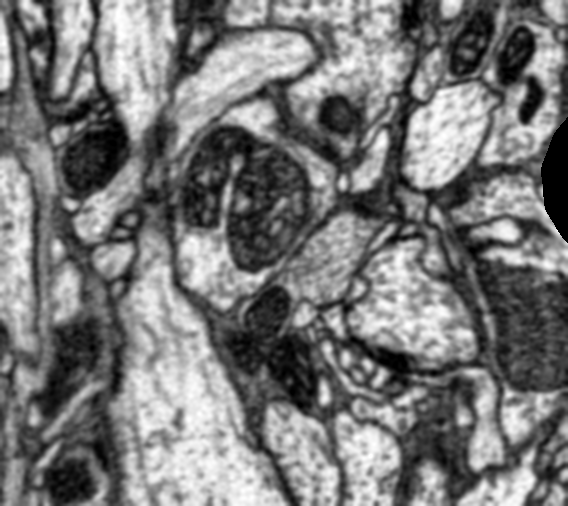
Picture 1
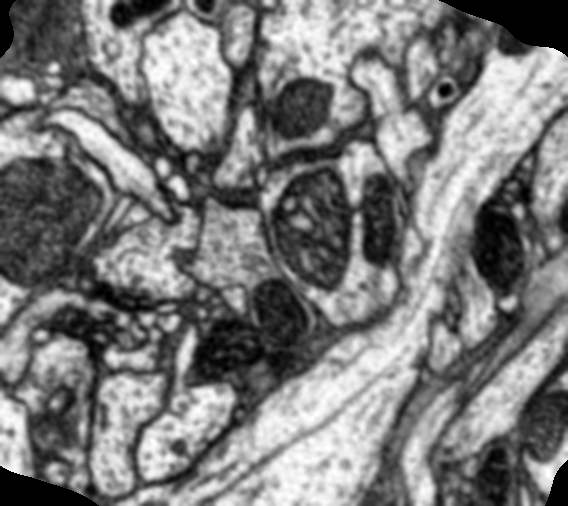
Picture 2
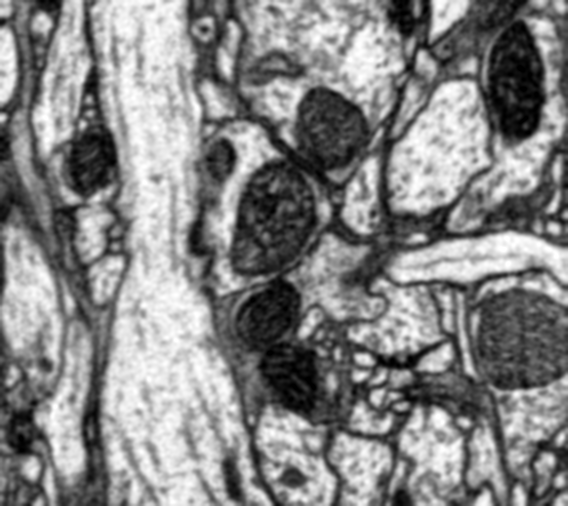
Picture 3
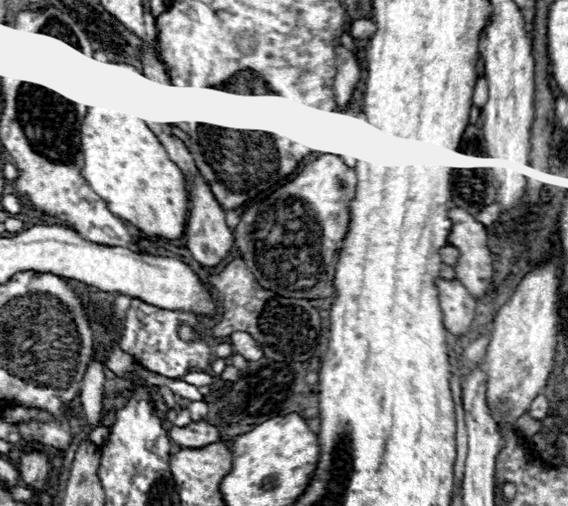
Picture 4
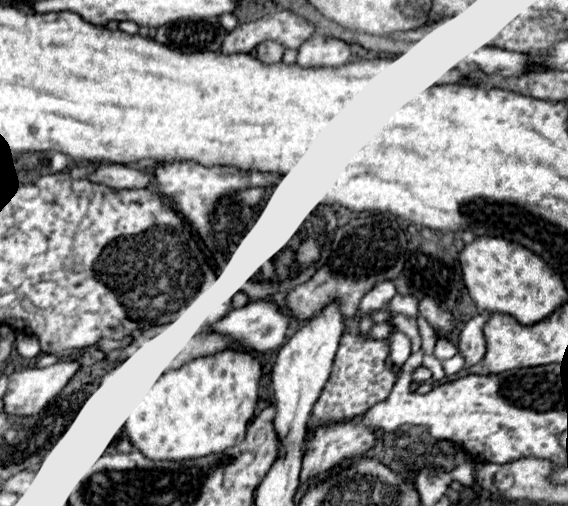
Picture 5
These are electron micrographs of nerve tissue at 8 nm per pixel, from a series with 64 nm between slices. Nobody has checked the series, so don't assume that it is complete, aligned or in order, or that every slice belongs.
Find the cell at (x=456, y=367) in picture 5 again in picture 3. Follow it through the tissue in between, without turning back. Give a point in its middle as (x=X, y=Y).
(x=375, y=396)

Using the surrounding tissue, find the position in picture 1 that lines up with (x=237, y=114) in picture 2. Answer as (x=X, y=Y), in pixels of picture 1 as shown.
(x=389, y=147)

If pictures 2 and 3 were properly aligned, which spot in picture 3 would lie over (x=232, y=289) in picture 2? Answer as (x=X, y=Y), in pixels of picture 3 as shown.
(x=318, y=313)

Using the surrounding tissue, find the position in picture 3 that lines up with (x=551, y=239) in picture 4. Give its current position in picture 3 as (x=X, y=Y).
(x=7, y=220)

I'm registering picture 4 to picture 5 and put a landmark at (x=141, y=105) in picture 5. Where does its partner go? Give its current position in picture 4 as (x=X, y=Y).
(x=411, y=112)

